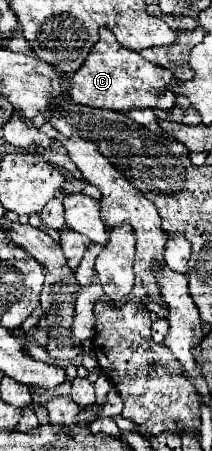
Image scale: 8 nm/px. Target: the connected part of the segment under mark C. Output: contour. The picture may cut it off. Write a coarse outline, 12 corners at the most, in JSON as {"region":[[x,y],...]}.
{"region":[[107,27],[71,79],[73,103],[175,107],[171,71]]}

